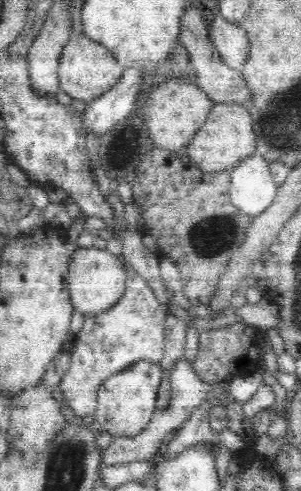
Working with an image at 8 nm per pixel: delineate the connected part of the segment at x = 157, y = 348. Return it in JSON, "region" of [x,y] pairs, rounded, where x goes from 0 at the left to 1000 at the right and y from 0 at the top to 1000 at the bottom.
{"region":[[[435,554],[415,576],[412,601],[385,621],[326,640],[276,642],[279,664],[246,684],[233,713],[233,749],[196,782],[213,821],[246,837],[252,849],[272,851],[319,841],[322,798],[365,764],[468,733],[528,741],[548,711],[548,654],[561,633],[525,615],[485,570]]]}

